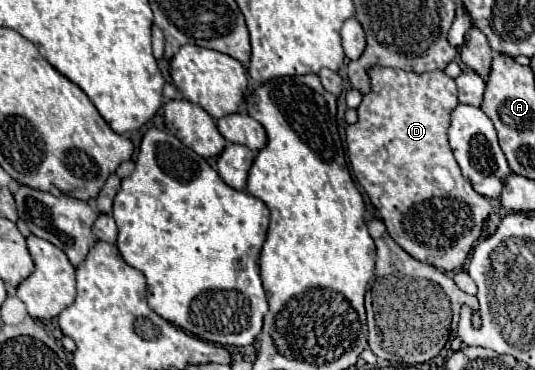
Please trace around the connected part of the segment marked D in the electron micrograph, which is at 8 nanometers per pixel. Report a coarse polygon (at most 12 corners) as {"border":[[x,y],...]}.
{"border":[[372,66],[352,172],[408,256],[458,272],[492,212],[456,82]]}

